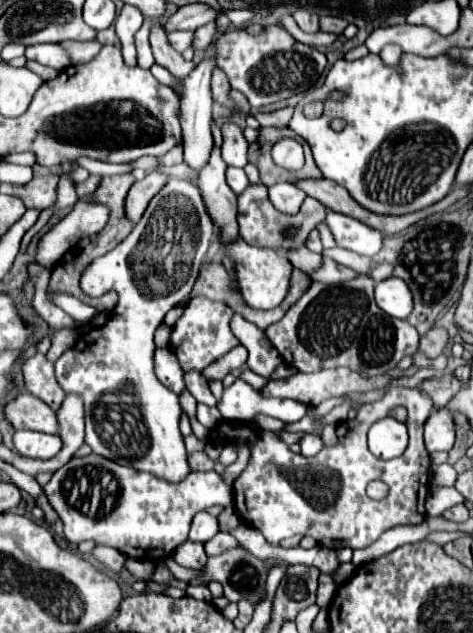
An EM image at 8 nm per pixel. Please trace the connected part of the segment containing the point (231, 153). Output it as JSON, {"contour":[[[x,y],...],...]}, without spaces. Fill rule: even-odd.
{"contour":[[[225,123],[221,131],[223,131],[223,147],[221,147],[223,161],[229,167],[245,167],[249,163],[247,159],[249,145],[243,137],[243,131],[235,123]]]}

